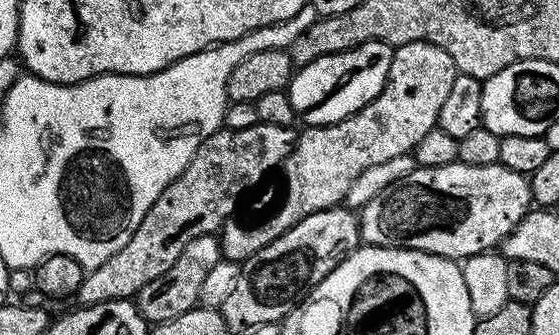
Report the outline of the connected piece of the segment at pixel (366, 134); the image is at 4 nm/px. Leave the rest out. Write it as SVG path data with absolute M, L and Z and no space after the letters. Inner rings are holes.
M405 41L394 49L392 67L388 67L386 85L360 111L331 125L312 125L297 134L294 149L284 162L286 169L286 209L276 214L270 225L262 229L234 229L227 221L220 230L220 253L227 261L247 261L260 247L291 229L300 219L316 211L341 206L348 195L348 187L368 167L396 159L396 155L413 154L415 147L436 128L440 106L452 87L456 70L452 55L440 51L427 41Z

